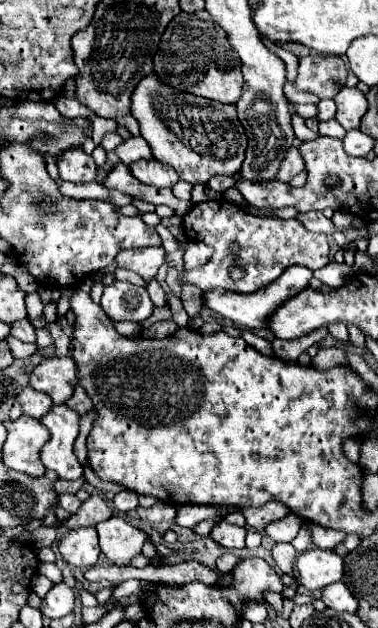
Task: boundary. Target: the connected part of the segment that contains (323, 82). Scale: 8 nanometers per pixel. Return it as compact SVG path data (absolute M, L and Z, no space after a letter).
M307 54L299 60L299 76L295 88L311 92L323 98L335 98L335 94L345 86L347 68L341 56L331 54Z

